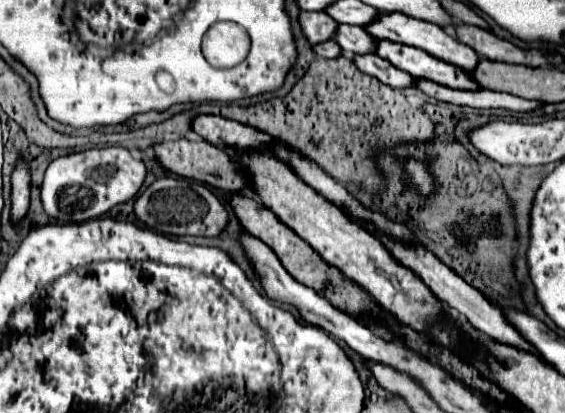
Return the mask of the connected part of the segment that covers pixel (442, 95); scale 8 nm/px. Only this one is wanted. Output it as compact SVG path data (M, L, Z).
M417 79L417 87L419 91L423 91L425 95L437 99L437 101L445 101L445 103L453 103L453 105L467 105L467 107L475 107L475 109L511 109L511 111L531 111L537 105L541 105L539 101L527 101L509 93L497 93L497 91L461 91L461 89L449 89L449 87L441 87L435 81L425 81L425 79Z

